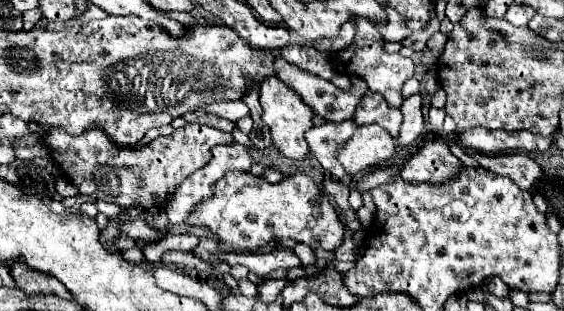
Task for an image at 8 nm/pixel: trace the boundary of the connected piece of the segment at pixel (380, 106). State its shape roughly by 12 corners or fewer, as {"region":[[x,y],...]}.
{"region":[[367,91],[355,121],[377,123],[393,139],[399,137],[403,115],[383,95]]}

